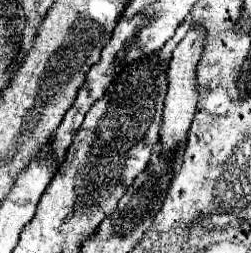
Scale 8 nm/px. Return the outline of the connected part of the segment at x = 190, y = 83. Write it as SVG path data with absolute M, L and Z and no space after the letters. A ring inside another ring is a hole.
M191 26L185 38L177 44L173 50L171 62L169 62L169 90L165 98L165 110L163 110L163 126L161 126L161 152L175 152L175 148L181 148L185 144L185 134L191 126L195 106L197 106L197 64L203 54L205 44L205 28L203 26Z

